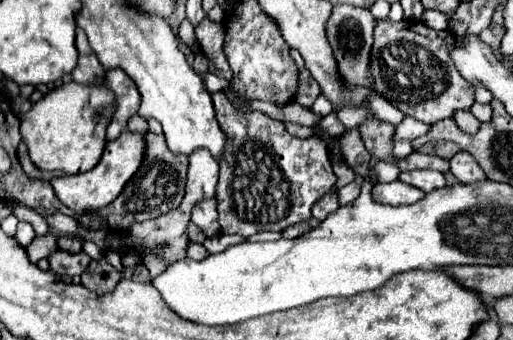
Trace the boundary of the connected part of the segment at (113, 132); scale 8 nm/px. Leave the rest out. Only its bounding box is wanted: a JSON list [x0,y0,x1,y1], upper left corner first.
[105,68,139,140]

